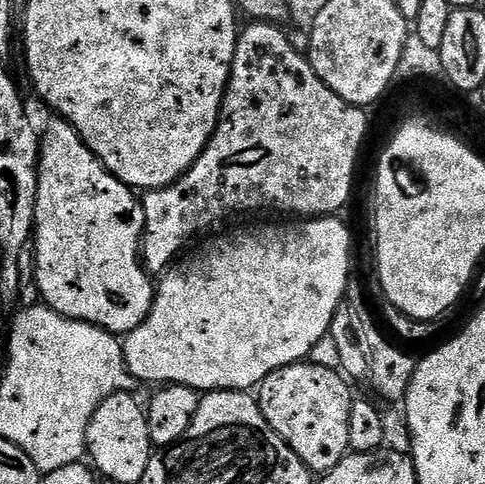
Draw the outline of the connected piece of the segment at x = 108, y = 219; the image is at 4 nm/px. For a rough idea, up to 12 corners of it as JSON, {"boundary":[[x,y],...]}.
{"boundary":[[66,120],[40,137],[36,283],[129,335],[152,308],[144,205]]}

